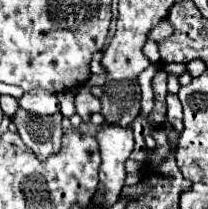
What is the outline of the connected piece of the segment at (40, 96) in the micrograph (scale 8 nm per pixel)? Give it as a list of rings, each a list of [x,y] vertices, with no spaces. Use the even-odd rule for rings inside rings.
[[[42,89],[24,93],[24,95],[18,99],[18,105],[20,105],[26,113],[52,115],[52,113],[60,111],[60,103],[58,103],[56,95],[54,95],[54,93],[42,93]]]

